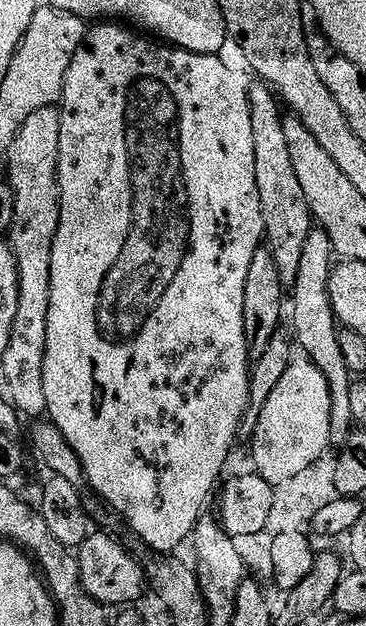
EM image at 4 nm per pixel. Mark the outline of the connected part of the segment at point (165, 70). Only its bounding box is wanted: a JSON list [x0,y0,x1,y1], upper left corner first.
[45,22,265,554]

